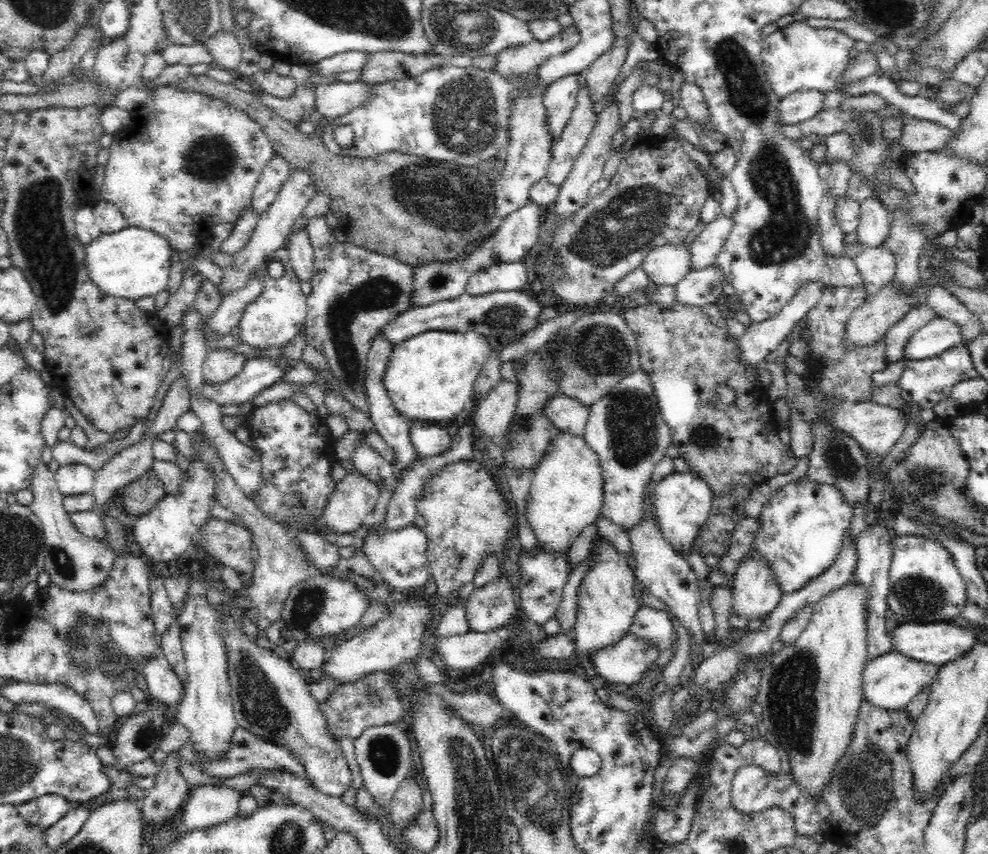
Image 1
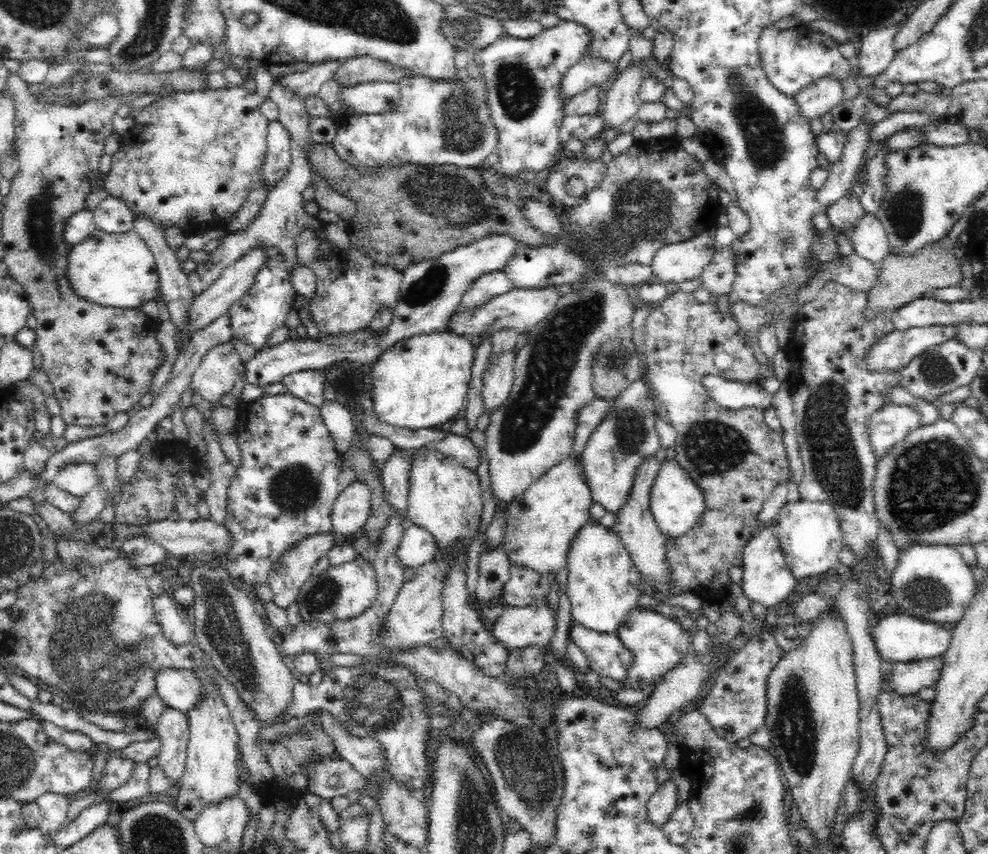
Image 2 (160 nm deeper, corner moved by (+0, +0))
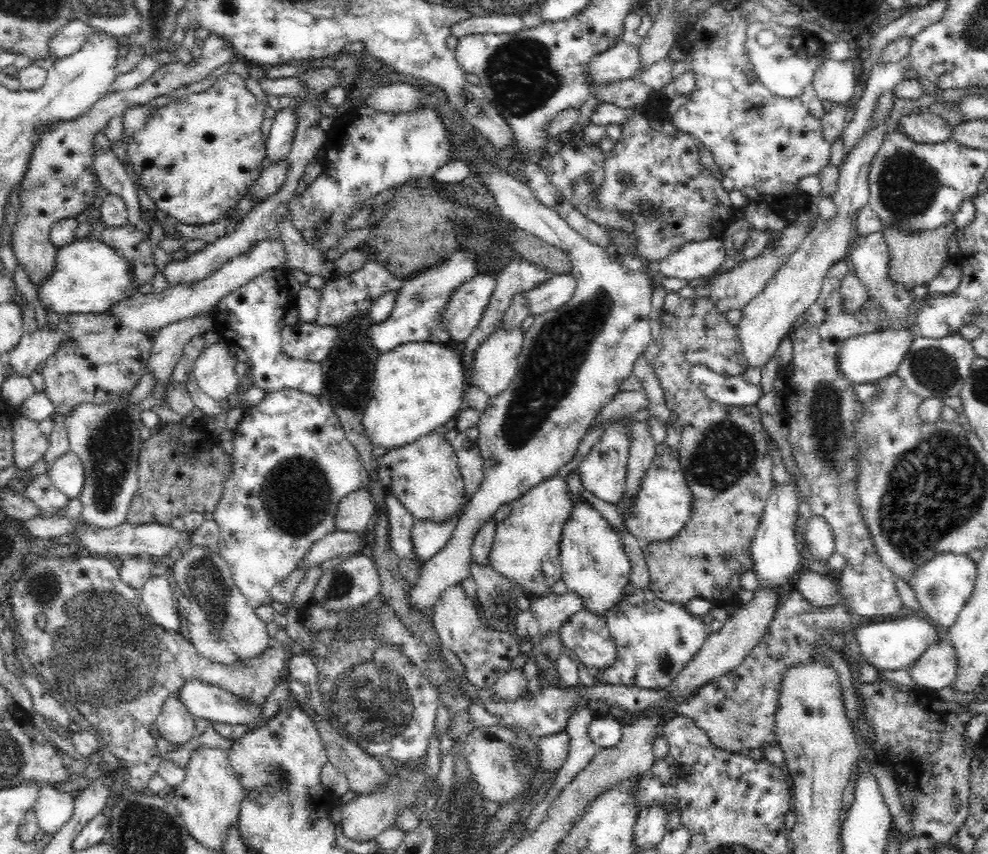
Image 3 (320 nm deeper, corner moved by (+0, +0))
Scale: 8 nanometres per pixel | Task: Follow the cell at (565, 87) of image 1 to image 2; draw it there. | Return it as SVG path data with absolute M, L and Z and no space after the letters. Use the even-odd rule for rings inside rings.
M582 58L572 65L560 79L559 91L565 107L574 96L584 92L590 85L602 85L606 82L616 67L605 60L597 58Z

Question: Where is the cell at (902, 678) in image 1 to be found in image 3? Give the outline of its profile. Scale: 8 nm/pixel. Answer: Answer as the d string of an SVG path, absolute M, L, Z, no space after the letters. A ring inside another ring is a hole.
M940 640L906 671L912 682L916 686L922 686L923 691L937 692L954 682L956 666L958 663L952 645L948 640Z

